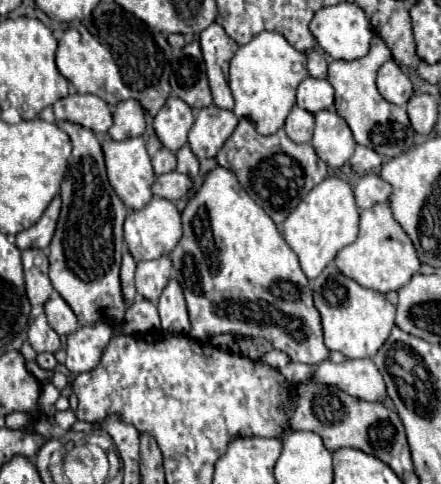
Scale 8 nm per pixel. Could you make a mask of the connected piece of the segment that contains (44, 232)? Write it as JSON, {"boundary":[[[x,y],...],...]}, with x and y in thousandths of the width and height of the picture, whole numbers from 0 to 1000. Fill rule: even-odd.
{"boundary":[[[122,407],[109,432],[100,436],[100,444],[86,452],[86,461],[77,461],[68,473],[45,477],[36,486],[36,510],[50,519],[54,514],[104,514],[118,498],[132,440],[136,440],[136,407]]]}

